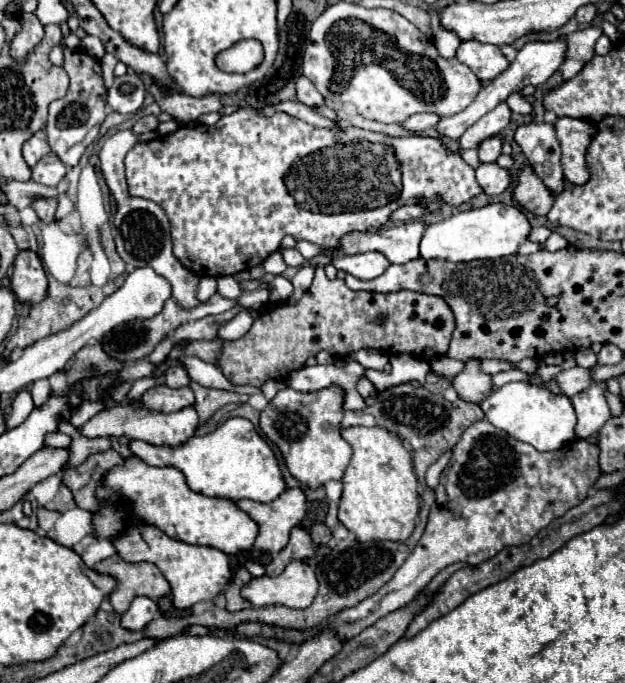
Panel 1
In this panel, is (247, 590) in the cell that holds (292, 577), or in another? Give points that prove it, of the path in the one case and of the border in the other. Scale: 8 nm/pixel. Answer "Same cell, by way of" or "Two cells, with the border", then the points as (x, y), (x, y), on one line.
Same cell, by way of (272, 590)

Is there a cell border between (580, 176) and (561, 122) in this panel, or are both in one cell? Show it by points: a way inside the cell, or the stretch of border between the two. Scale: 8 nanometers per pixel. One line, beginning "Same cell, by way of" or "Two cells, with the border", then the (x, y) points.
Same cell, by way of (578, 156), (569, 150)

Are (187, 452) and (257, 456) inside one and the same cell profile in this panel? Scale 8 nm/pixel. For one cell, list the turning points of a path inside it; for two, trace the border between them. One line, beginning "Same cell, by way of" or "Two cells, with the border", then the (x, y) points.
Same cell, by way of (226, 455), (253, 465)

